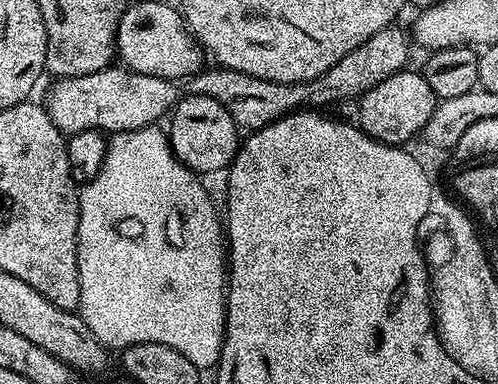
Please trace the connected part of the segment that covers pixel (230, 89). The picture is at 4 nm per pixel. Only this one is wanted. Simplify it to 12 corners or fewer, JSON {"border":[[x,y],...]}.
{"border":[[399,25],[361,41],[311,83],[211,65],[188,95],[250,133],[282,115],[362,99],[408,66]]}

